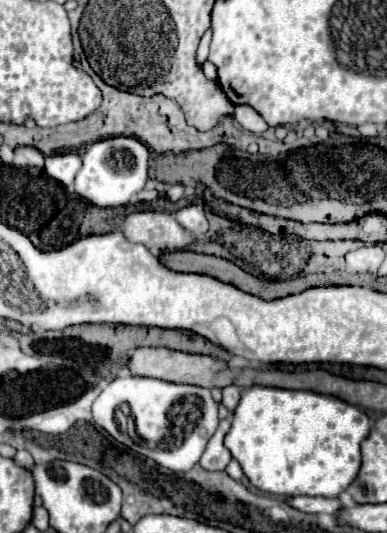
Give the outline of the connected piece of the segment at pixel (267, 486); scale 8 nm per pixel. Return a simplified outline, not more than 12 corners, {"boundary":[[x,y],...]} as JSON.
{"boundary":[[253,385],[225,447],[265,493],[337,497],[369,417]]}

